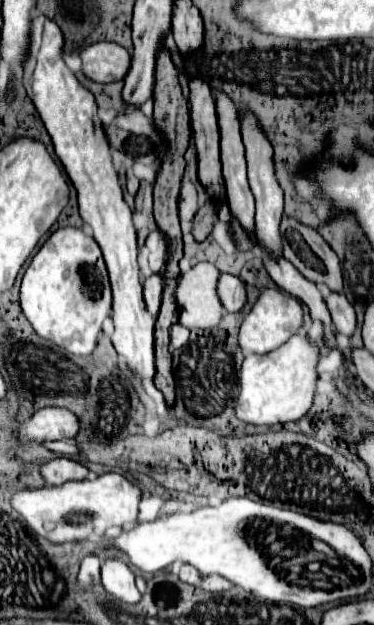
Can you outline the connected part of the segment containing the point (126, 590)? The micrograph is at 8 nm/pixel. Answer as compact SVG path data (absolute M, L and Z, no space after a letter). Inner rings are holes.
M112 555L112 557L104 559L102 585L108 591L108 595L112 595L124 603L140 601L140 591L136 589L136 583L134 583L134 571L120 555Z

